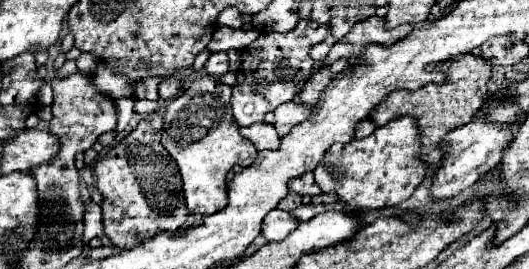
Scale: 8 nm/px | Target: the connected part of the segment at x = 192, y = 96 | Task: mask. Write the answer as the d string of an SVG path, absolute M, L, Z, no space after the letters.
M212 76L196 78L188 90L176 96L164 116L162 146L176 160L182 182L184 198L192 216L210 216L228 204L226 174L234 166L250 166L258 156L256 146L240 134L240 126L232 116L230 86L220 84Z

